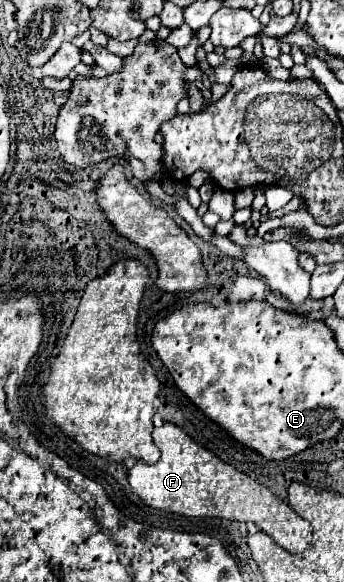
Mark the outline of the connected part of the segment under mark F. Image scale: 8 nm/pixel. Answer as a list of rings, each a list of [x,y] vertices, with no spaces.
[[[164,423],[160,429],[154,429],[152,439],[154,439],[156,447],[160,449],[160,461],[154,465],[136,463],[128,471],[128,481],[130,481],[132,491],[148,507],[186,515],[186,517],[218,517],[218,519],[228,519],[228,521],[252,521],[254,525],[260,527],[260,531],[270,535],[282,549],[286,549],[290,553],[302,553],[308,547],[308,541],[312,537],[312,525],[308,521],[304,521],[302,517],[298,517],[292,511],[292,507],[286,501],[278,499],[268,487],[264,487],[262,483],[254,481],[252,477],[236,471],[232,465],[222,463],[216,455],[212,455],[208,449],[204,449],[202,445],[192,441],[182,429],[178,429],[172,423]]]

